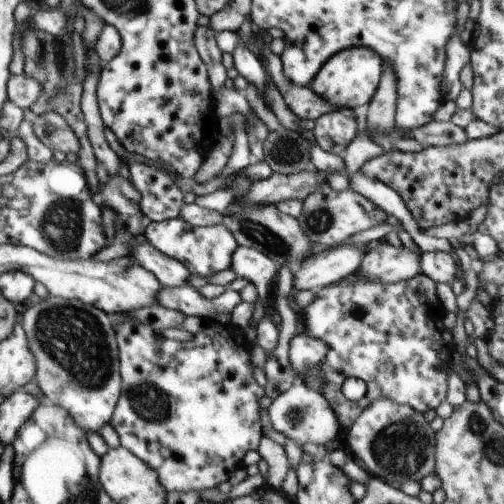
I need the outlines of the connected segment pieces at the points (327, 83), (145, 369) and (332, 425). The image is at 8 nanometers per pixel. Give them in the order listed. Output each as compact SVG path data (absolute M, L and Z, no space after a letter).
M347 48L332 55L320 68L310 88L334 108L353 114L358 107L370 104L376 94L382 71L382 55L370 48Z
M132 318L116 326L116 336L120 336L119 364L124 364L124 400L120 400L120 408L115 408L116 420L111 420L111 425L118 433L120 445L151 465L167 492L200 492L218 487L232 476L242 456L260 446L258 400L264 396L264 390L250 368L246 344L230 328L205 323L192 340L177 342Z
M299 379L286 392L277 396L267 409L274 430L282 432L286 438L291 438L300 445L314 442L325 446L327 442L339 440L344 430L336 413L329 406L328 399L319 390Z

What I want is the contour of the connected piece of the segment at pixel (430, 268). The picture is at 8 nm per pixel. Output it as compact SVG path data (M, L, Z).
M426 251L421 253L421 272L435 283L444 282L451 285L461 277L461 270L455 256L442 251Z

